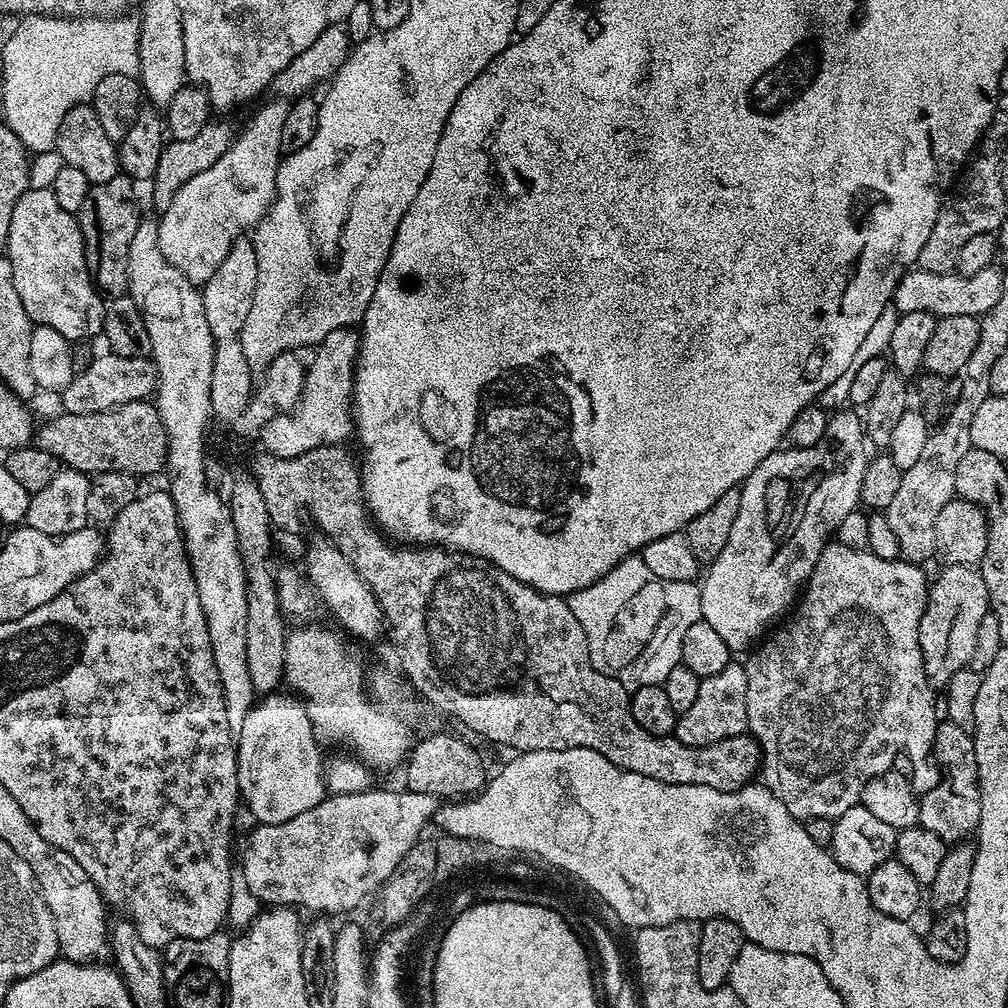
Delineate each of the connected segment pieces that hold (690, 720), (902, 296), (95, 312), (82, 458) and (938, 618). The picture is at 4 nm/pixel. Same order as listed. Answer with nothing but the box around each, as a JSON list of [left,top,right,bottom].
[[675,662,748,746],[894,266,1006,318],[6,187,106,342],[34,400,169,477],[920,566,990,686]]

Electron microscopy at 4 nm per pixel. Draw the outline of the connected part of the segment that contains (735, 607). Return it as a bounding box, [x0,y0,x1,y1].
[700,410,870,652]

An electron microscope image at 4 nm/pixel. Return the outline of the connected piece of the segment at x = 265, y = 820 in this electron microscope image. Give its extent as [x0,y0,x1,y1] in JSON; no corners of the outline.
[236,694,326,824]

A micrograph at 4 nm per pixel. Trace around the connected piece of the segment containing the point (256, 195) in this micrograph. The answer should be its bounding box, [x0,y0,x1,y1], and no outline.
[158,98,289,286]

